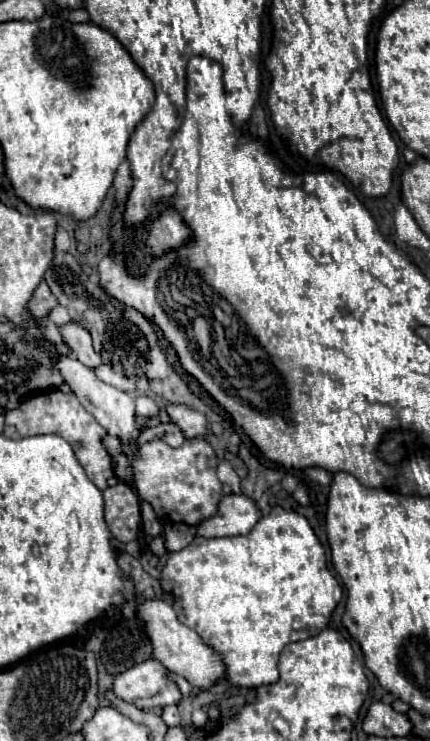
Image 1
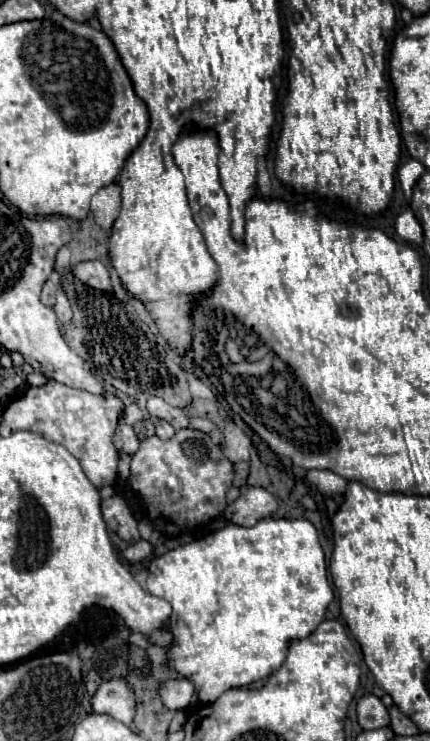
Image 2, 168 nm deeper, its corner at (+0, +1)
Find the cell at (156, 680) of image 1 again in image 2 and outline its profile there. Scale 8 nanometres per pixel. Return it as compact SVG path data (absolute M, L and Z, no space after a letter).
M110 679L100 683L90 703L94 713L108 713L110 717L116 717L116 721L124 721L124 725L130 725L134 719L136 697L130 693L126 679Z

